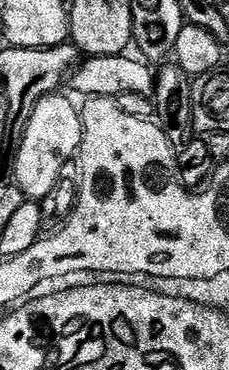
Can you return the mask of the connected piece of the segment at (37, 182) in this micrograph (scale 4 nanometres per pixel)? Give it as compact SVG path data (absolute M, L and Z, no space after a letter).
M56 91L40 99L23 136L18 180L22 188L23 185L27 188L26 196L31 199L44 199L51 192L54 194L65 176L63 168L66 167L67 160L85 145L85 126L80 106L75 106L61 94L62 92Z

